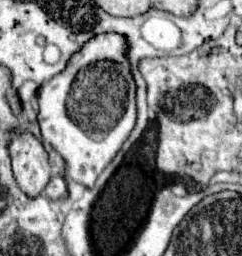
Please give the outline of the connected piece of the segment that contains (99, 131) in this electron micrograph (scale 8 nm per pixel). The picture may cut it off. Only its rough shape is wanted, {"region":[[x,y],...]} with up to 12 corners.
{"region":[[117,33],[37,93],[41,135],[91,189],[135,127]]}

